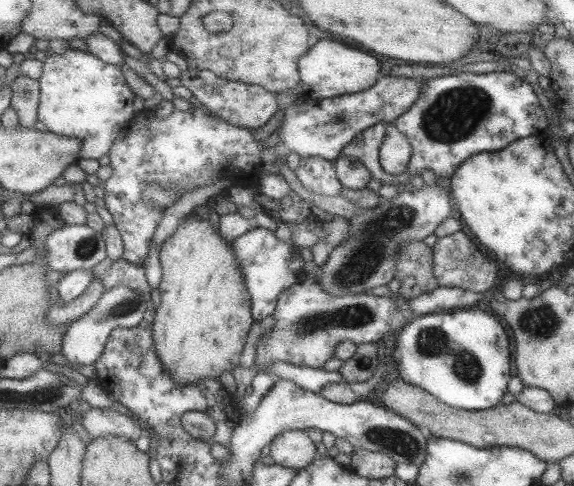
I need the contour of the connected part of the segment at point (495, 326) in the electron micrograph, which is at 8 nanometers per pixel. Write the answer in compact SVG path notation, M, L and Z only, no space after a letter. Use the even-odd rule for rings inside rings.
M475 306L472 308L464 309L452 309L446 313L431 313L420 316L413 316L414 320L410 320L410 323L405 326L402 332L399 334L396 340L396 348L393 352L394 360L396 361L398 370L400 371L399 379L402 381L416 386L419 389L423 389L425 392L432 394L434 397L438 398L454 408L464 409L464 410L486 410L496 406L498 403L502 403L502 397L508 393L508 383L511 380L510 377L510 338L508 338L508 332L500 320L496 318L496 314L492 313L487 309L486 306Z

